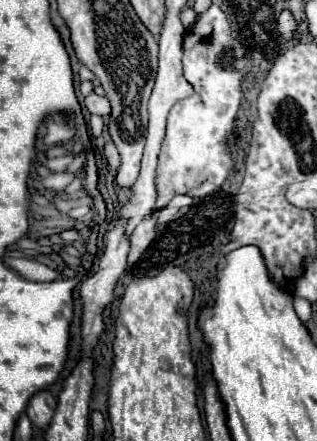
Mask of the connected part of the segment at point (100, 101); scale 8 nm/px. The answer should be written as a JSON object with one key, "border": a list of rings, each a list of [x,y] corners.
{"border":[[[98,94],[86,96],[84,106],[86,106],[86,110],[88,110],[90,114],[98,114],[98,116],[108,116],[108,112],[110,112],[108,100],[106,100],[104,96],[98,96]]]}

